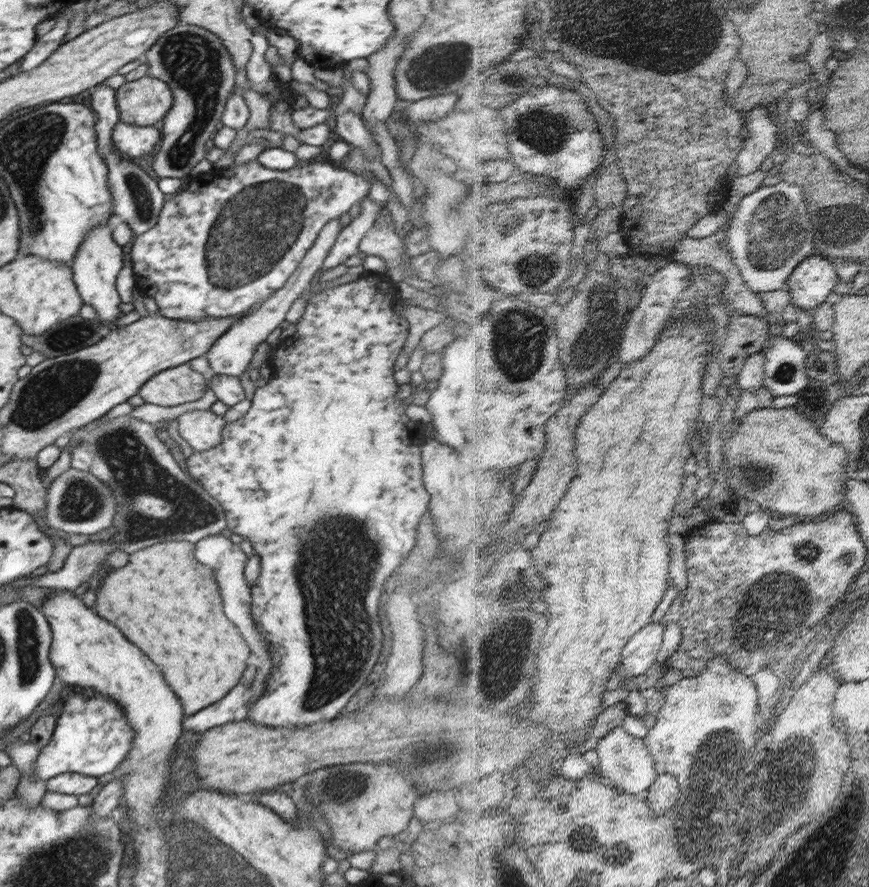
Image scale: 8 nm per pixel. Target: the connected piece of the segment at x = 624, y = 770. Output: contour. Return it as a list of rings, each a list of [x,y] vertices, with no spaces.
[[[624,726],[615,728],[599,742],[598,753],[600,772],[609,781],[616,783],[621,790],[638,794],[638,792],[644,792],[644,790],[652,788],[658,780],[657,762],[647,742],[630,734]]]

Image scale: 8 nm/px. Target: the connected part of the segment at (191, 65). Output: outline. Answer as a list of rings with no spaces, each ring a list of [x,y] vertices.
[[[179,23],[165,32],[144,54],[147,74],[169,85],[173,103],[164,115],[161,126],[162,144],[152,162],[160,178],[185,178],[192,172],[208,149],[206,142],[218,132],[227,98],[235,85],[235,63],[214,33]]]

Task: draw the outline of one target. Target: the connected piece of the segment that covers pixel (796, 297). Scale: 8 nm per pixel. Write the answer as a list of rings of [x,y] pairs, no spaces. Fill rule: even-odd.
[[[814,254],[794,271],[788,287],[792,291],[794,304],[811,313],[833,299],[834,288],[841,281],[839,267],[828,260],[828,255]]]

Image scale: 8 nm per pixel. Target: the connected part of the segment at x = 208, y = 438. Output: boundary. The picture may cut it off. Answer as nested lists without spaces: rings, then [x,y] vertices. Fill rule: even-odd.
[[[211,409],[192,410],[179,416],[180,436],[196,452],[214,448],[222,440],[226,425],[223,416],[214,414]]]

